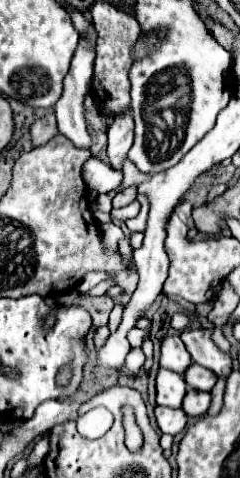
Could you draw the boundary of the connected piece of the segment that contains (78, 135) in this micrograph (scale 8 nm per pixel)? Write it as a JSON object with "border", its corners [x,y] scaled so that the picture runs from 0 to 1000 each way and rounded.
{"border":[[[338,77],[296,128],[296,144],[271,161],[263,199],[229,220],[246,278],[288,287],[313,299],[313,308],[338,308],[338,312],[371,312],[388,299],[363,274],[363,262],[346,253],[346,203],[371,190],[388,123],[396,123],[388,86],[363,77]]]}

